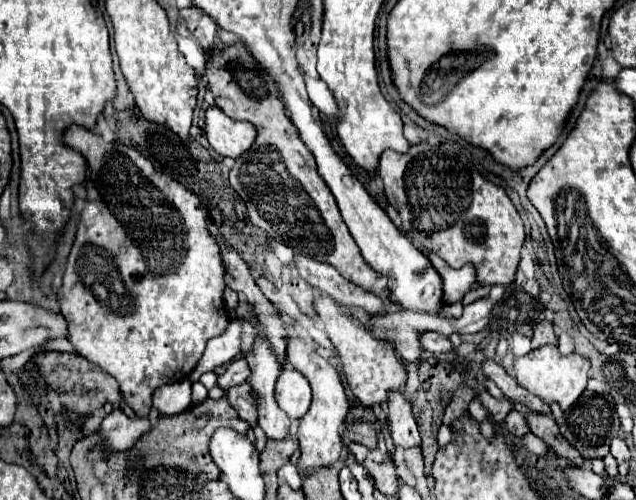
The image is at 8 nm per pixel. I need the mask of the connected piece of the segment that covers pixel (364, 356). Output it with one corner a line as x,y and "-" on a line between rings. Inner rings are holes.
318,295
314,299
314,311
322,319
326,333
342,361
346,381
362,405
372,407
374,403
384,403
390,389
400,389
406,383
406,367
398,359
396,351
392,351
388,343
380,343
380,339
372,335
372,331
360,327
360,323
356,323
352,315
344,315
344,311
340,311
340,305
332,297

